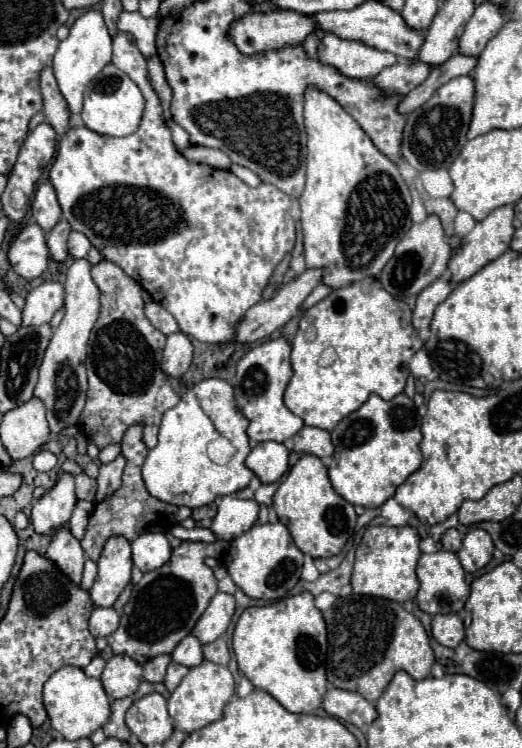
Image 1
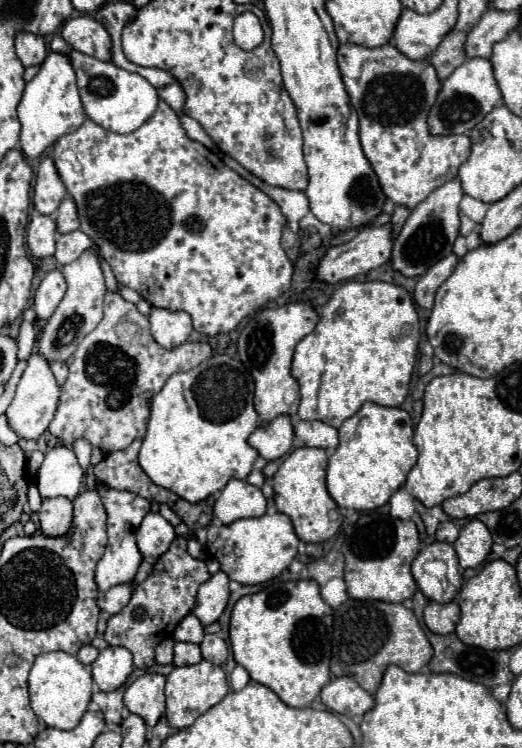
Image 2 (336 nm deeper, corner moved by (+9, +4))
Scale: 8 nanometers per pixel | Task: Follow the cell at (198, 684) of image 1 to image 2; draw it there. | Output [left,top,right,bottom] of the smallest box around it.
[165,660,229,730]

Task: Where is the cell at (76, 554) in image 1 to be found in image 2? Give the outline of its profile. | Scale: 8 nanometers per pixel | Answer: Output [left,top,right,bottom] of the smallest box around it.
[39,496,73,536]

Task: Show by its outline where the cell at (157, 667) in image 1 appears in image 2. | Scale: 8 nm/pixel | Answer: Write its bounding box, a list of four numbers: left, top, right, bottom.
[155,638,175,664]

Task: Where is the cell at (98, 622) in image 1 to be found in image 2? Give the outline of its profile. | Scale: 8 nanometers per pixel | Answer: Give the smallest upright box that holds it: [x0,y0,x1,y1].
[99,582,133,614]

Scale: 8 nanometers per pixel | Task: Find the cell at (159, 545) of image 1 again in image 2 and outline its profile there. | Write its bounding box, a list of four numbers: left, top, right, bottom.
[137,512,173,556]

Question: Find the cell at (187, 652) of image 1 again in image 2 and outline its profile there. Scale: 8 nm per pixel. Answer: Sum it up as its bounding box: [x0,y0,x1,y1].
[173,614,203,644]

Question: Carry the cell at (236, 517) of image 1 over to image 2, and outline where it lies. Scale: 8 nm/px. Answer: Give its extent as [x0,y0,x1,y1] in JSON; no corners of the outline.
[213,478,267,524]

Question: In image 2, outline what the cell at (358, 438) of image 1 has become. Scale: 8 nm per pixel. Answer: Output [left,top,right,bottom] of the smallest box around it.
[327,402,417,510]

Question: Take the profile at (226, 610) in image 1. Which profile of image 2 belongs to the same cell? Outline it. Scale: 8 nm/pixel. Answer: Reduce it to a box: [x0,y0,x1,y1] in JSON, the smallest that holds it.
[193,570,229,626]

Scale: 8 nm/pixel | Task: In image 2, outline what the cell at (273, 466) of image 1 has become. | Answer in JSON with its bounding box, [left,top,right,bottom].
[249,416,293,460]

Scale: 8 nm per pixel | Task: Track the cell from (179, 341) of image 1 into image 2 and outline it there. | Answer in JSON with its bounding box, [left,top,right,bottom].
[149,308,193,348]

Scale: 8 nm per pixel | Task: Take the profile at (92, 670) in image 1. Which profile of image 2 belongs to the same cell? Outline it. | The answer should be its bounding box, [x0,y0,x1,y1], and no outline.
[77,644,99,664]

